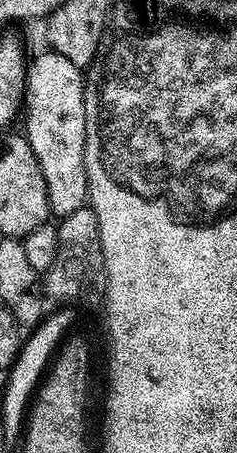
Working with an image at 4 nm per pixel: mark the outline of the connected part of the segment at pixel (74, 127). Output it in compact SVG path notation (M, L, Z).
M44 51L30 58L27 67L27 83L24 86L25 117L27 130L25 136L37 163L41 163L41 175L45 175L45 187L49 195L51 217L62 219L73 215L73 211L88 204L87 172L85 171L85 73L80 66L69 63L65 55Z

